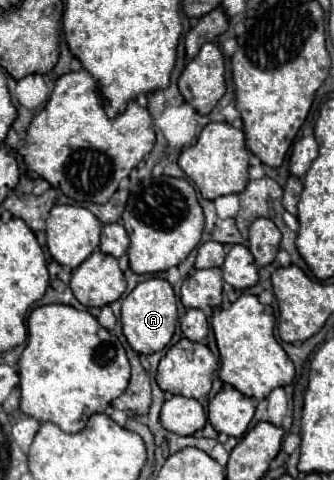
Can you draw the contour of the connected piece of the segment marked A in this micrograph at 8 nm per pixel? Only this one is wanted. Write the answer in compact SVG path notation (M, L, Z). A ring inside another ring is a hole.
M150 277L136 285L132 293L126 295L122 301L122 331L128 341L128 345L138 355L152 355L156 351L162 351L176 329L176 297L166 279Z

